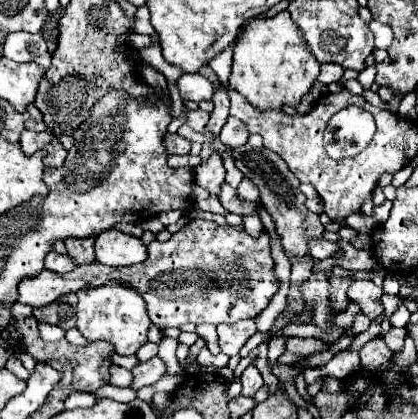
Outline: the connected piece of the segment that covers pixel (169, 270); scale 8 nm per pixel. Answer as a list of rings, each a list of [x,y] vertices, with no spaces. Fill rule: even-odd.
[[[190,220],[180,232],[172,234],[168,242],[154,240],[146,246],[146,250],[148,258],[142,264],[128,268],[110,268],[94,262],[76,266],[64,276],[42,270],[36,278],[26,278],[20,282],[18,302],[42,308],[52,304],[56,298],[82,288],[124,282],[144,296],[152,324],[158,324],[158,328],[180,328],[186,322],[218,326],[254,318],[278,292],[274,260],[270,254],[270,234],[266,230],[258,238],[252,238],[242,226]]]

